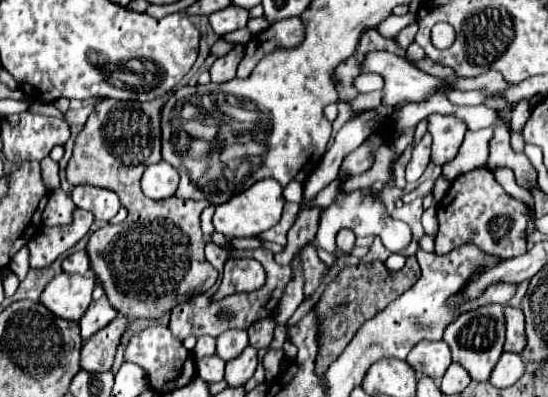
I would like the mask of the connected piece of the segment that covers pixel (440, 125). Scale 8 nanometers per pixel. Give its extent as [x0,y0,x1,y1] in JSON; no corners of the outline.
[426,113,468,165]

